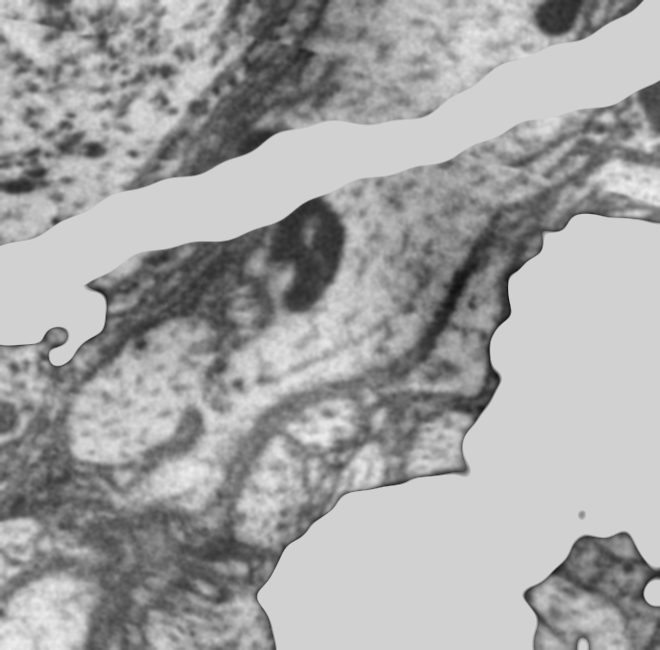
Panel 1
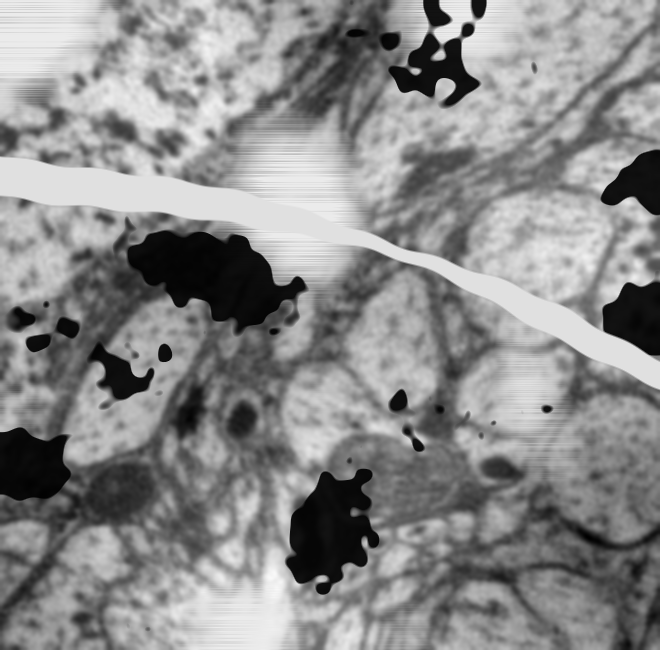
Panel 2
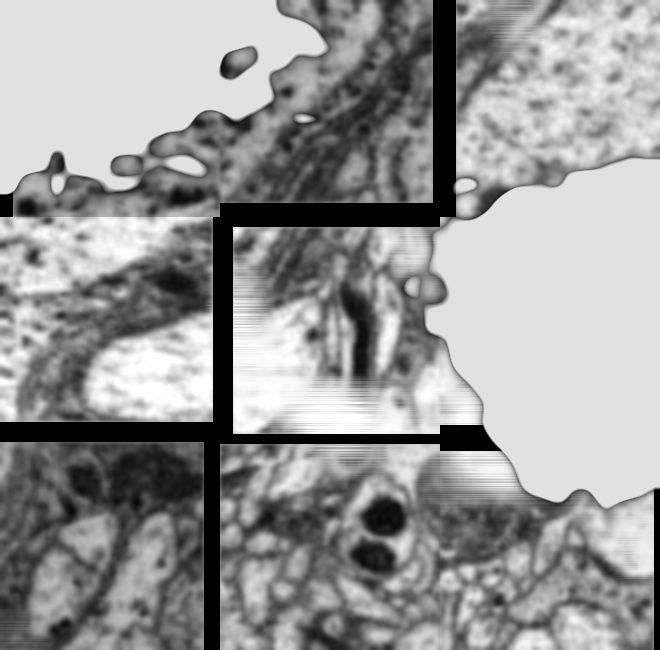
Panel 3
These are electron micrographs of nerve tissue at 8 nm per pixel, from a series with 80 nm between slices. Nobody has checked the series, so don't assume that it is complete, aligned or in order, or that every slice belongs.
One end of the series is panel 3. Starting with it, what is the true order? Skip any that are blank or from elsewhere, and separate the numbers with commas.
3, 2, 1

